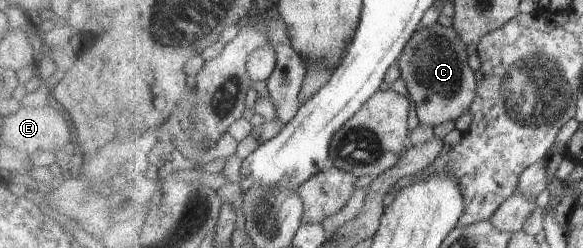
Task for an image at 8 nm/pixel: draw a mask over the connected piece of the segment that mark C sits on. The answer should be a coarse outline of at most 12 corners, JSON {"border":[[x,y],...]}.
{"border":[[456,27],[416,31],[399,58],[419,124],[456,121],[478,98]]}

